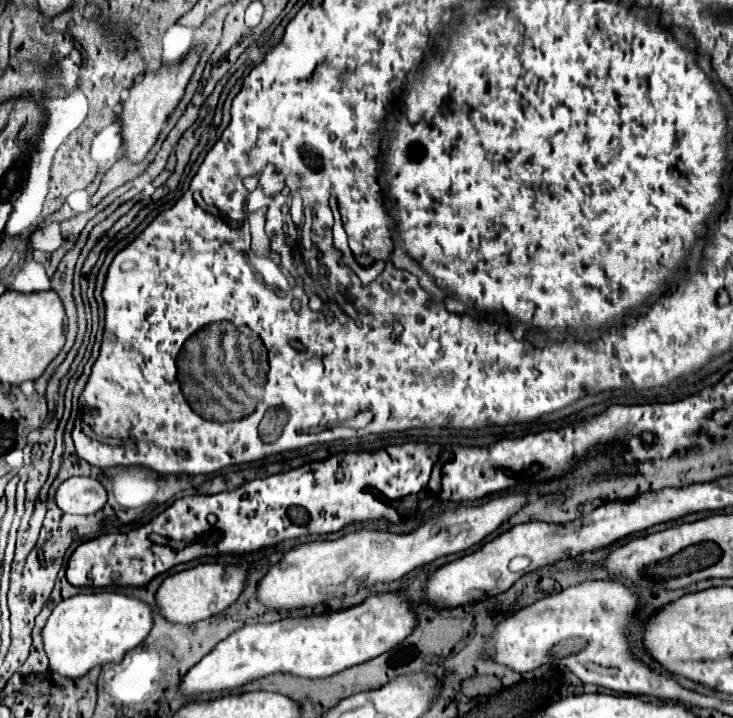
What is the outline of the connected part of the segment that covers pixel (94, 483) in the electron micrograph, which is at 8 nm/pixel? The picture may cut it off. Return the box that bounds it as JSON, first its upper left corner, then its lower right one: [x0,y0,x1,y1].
[56,476,106,514]

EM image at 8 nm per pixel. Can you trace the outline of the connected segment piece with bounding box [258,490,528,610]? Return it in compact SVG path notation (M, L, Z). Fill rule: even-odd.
M518 490L494 498L482 506L458 506L440 512L438 518L424 520L410 534L392 534L382 530L362 528L344 534L338 540L316 540L290 548L282 562L271 566L264 580L258 584L258 600L266 610L292 610L326 604L326 600L340 598L356 590L368 580L368 588L376 582L390 584L410 570L424 566L440 556L468 550L472 544L482 542L484 536L494 532L502 522L520 512L528 502L528 492Z

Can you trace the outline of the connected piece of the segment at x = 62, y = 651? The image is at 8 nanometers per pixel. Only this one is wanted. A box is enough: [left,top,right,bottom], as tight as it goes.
[42,592,152,678]

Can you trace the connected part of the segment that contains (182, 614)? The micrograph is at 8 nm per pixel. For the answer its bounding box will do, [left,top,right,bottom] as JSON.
[156,564,248,624]

